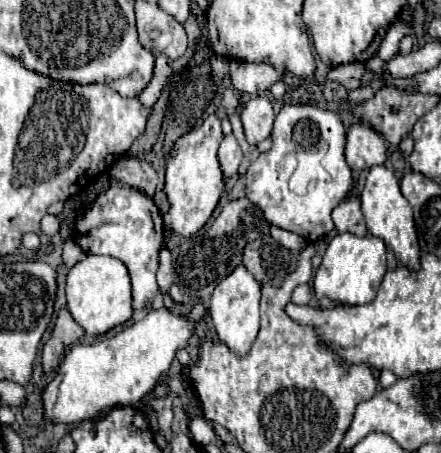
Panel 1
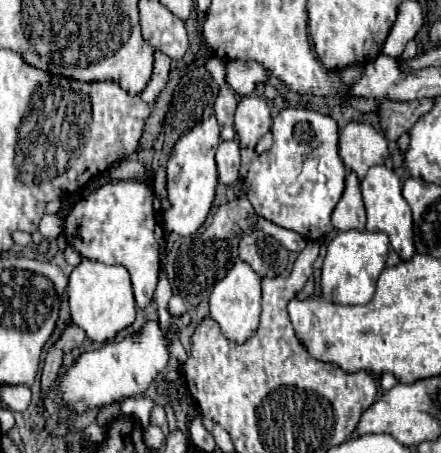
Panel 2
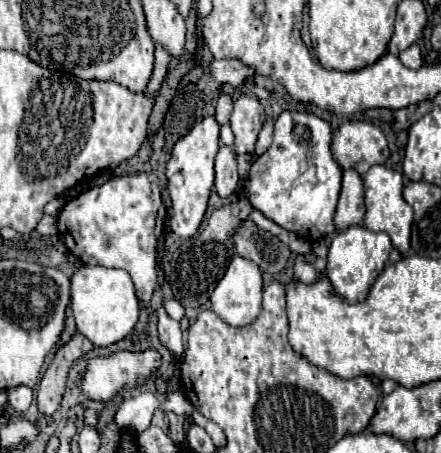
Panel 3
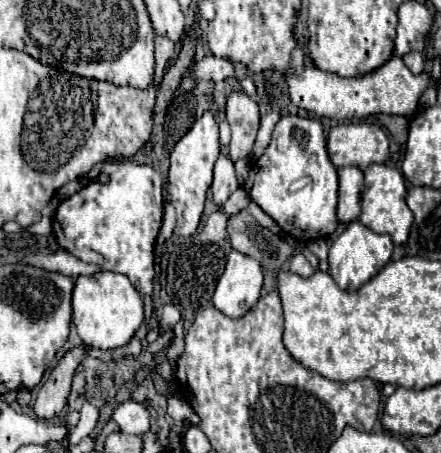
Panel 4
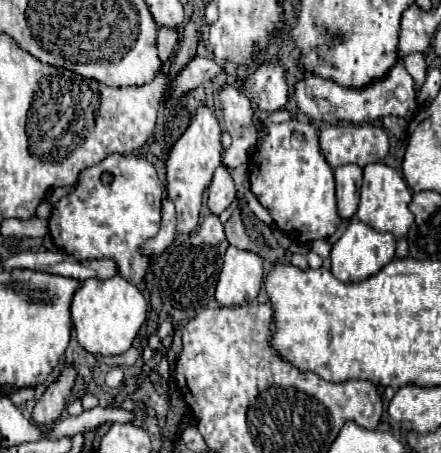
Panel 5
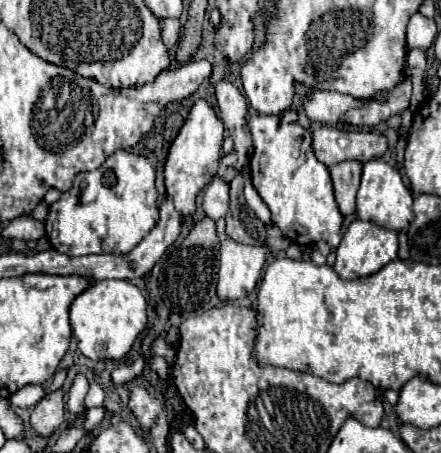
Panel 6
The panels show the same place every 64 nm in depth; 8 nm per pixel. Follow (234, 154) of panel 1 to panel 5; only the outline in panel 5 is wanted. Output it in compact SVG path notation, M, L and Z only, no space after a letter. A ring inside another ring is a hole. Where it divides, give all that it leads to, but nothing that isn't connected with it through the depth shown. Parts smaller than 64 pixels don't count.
M218 166L208 188L208 208L212 214L222 214L234 200L234 182L228 168Z

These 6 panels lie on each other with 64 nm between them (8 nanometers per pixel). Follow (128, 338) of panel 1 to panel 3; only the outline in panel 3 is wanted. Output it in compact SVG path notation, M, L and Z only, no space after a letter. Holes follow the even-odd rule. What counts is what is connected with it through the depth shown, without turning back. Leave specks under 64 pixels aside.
M156 350L146 352L116 352L106 358L88 360L88 370L82 380L82 392L92 400L110 400L122 388L134 388L160 366Z

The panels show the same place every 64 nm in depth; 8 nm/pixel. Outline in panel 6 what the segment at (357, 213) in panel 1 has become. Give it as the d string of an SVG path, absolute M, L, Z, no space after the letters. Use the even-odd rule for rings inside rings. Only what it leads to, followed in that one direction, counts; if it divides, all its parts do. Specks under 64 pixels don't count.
M346 160L340 164L334 164L328 168L334 184L334 196L340 206L340 212L344 216L352 214L356 210L356 192L360 188L360 174L362 164L358 160Z

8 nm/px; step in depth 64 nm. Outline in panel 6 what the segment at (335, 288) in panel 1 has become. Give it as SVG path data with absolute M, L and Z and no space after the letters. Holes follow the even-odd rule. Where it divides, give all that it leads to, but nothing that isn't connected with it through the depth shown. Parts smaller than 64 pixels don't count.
M356 218L348 226L340 246L336 248L334 270L344 280L356 280L356 278L364 278L364 276L370 276L370 274L378 272L384 264L388 264L396 258L398 258L398 232L396 230L386 230L386 228L378 226L376 222Z

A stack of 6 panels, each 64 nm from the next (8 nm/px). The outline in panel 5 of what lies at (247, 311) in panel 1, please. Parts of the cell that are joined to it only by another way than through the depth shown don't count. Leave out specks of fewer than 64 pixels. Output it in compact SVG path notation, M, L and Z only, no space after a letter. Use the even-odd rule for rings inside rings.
M228 246L216 286L216 300L222 306L236 306L254 300L262 286L262 258L252 250Z

